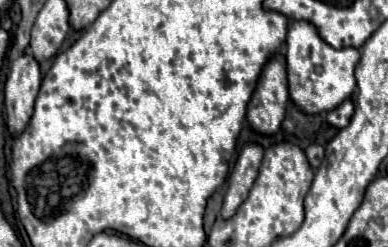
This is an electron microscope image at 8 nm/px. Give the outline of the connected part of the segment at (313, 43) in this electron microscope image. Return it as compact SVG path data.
M293 22L285 40L289 98L305 114L321 114L337 108L355 90L355 64L359 62L357 48L333 48L323 42L309 22Z

